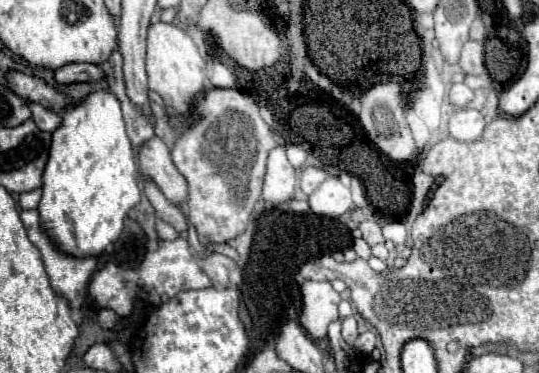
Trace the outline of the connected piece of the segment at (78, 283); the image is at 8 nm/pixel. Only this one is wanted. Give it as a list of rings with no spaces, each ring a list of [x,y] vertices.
[[[22,211],[20,213],[20,219],[26,227],[26,233],[30,237],[30,241],[38,247],[38,251],[42,253],[42,261],[44,261],[44,267],[46,267],[46,273],[50,277],[50,285],[52,289],[56,291],[56,295],[64,297],[70,305],[70,309],[80,309],[80,305],[84,303],[84,297],[86,297],[86,287],[88,287],[88,281],[90,281],[90,275],[92,271],[96,269],[96,259],[94,257],[86,257],[86,259],[78,259],[78,257],[70,257],[70,255],[64,255],[62,251],[58,251],[58,247],[48,239],[46,233],[40,231],[40,223],[38,223],[38,211]]]

